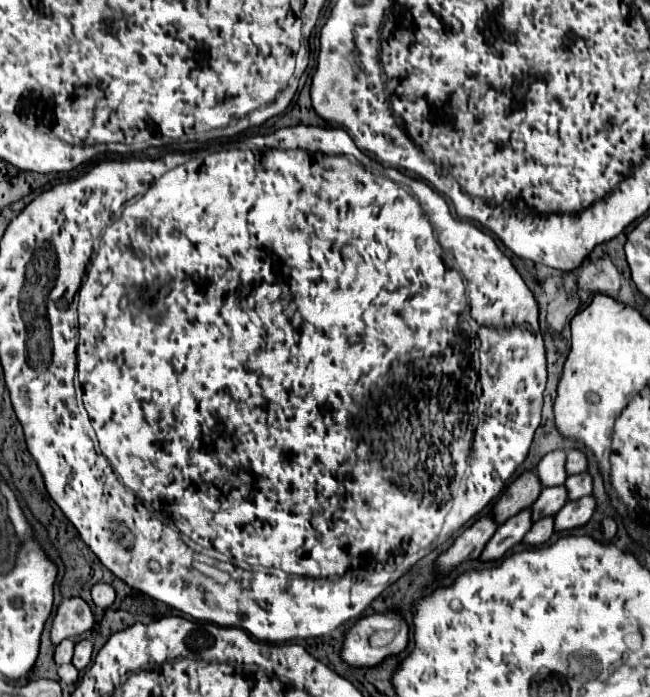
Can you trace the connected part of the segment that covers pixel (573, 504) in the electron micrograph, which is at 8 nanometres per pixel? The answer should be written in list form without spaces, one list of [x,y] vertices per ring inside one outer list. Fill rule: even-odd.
[[[582,497],[578,501],[568,501],[556,515],[554,515],[554,529],[558,533],[582,527],[594,513],[594,499]]]

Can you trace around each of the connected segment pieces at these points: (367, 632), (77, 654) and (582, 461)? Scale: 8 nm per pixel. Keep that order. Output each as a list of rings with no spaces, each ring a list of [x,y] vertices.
[[[386,611],[362,617],[356,625],[350,627],[346,633],[344,645],[340,649],[340,659],[350,667],[378,667],[386,657],[398,655],[408,647],[408,623],[402,613]]]
[[[80,641],[74,647],[74,657],[72,657],[72,665],[82,671],[88,667],[90,663],[90,655],[92,655],[92,643],[90,641]]]
[[[572,449],[566,453],[566,473],[568,475],[580,475],[586,471],[586,455],[578,449]]]

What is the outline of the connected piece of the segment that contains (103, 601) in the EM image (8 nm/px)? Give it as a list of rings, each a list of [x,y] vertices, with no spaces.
[[[102,583],[102,585],[94,585],[92,587],[92,601],[94,601],[94,605],[98,609],[110,607],[114,603],[114,599],[116,599],[116,593],[114,593],[114,589],[110,585]]]

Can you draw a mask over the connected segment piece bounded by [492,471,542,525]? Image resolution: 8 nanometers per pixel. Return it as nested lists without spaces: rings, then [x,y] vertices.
[[[522,473],[516,481],[508,485],[508,489],[502,493],[502,497],[492,507],[494,521],[498,525],[506,523],[510,517],[518,515],[520,511],[532,507],[532,503],[538,499],[542,491],[542,485],[538,483],[538,477],[534,473]]]

